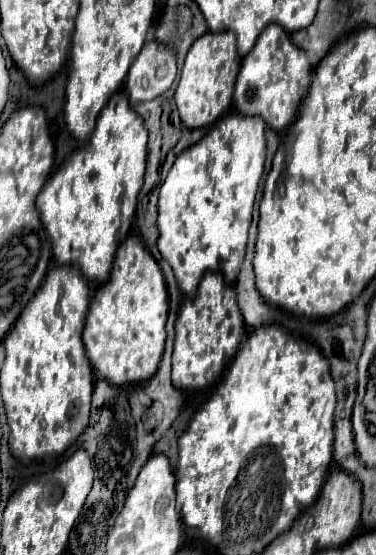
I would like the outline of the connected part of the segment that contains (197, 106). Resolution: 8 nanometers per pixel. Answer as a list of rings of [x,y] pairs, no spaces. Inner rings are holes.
[[[232,31],[224,33],[206,33],[194,41],[186,55],[186,63],[182,67],[182,77],[176,89],[176,105],[180,111],[180,119],[188,129],[210,127],[224,117],[232,103],[234,81],[240,71],[240,57],[236,53],[236,35]]]

